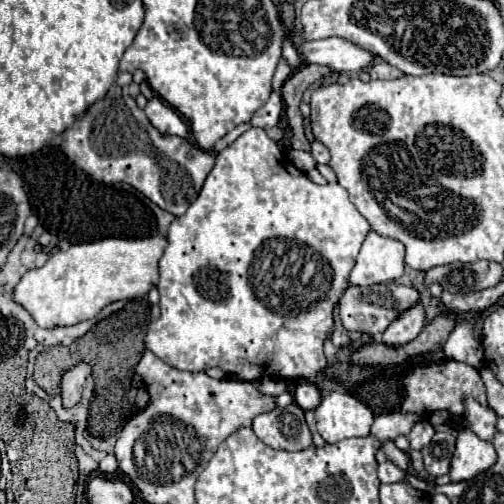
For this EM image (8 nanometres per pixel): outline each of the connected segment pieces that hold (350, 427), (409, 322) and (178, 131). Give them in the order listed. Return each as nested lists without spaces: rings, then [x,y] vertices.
[[[329,393],[315,409],[317,431],[327,443],[369,435],[373,413],[347,393]]]
[[[415,305],[387,327],[387,331],[381,335],[381,343],[387,347],[407,345],[411,339],[419,335],[419,331],[423,331],[423,327],[423,309],[421,305]]]
[[[151,99],[145,107],[145,113],[151,121],[151,125],[163,133],[163,135],[179,135],[179,137],[185,137],[187,135],[187,125],[185,121],[181,119],[181,115],[169,107],[167,103],[163,103],[161,99]]]

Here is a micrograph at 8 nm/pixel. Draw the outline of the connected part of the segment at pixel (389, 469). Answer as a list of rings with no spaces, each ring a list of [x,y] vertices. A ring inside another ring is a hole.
[[[385,461],[379,465],[379,481],[381,483],[405,481],[405,471],[401,471],[393,461]]]

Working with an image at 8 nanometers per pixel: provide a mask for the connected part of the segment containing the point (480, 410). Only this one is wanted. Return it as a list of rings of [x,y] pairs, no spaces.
[[[465,397],[463,399],[463,405],[465,405],[465,411],[463,411],[463,421],[465,425],[477,433],[481,439],[485,441],[491,441],[493,435],[497,433],[495,431],[495,423],[497,423],[497,415],[491,407],[485,407],[481,405],[479,401],[475,401],[473,397]]]

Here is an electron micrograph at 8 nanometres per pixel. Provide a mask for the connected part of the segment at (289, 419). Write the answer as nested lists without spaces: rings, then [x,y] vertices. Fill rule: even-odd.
[[[297,403],[257,415],[253,419],[253,431],[273,449],[301,451],[311,445],[311,433],[305,423],[303,409]]]

